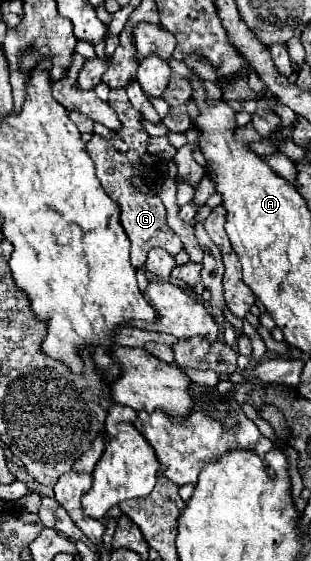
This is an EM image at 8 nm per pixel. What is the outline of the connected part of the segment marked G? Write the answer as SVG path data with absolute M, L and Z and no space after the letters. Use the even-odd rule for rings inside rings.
M112 89L112 91L110 91L110 97L108 97L108 103L110 103L110 107L118 113L118 119L122 121L122 127L118 129L118 135L120 135L120 137L124 139L124 143L128 145L128 151L126 151L126 153L116 151L116 149L110 147L108 141L102 139L100 135L92 135L92 139L86 143L86 149L88 149L88 155L92 157L92 161L94 161L94 165L96 165L96 175L98 175L98 179L100 179L102 187L106 189L106 193L108 193L110 197L114 197L114 201L116 201L118 207L120 207L120 223L122 223L122 227L124 227L124 231L126 231L126 235L128 235L128 239L130 239L130 243L132 243L130 261L132 261L132 265L134 265L136 269L140 269L140 267L144 267L144 261L146 261L146 255L148 255L150 249L162 247L162 249L166 249L168 253L178 255L178 253L182 251L182 241L180 241L180 237L170 229L170 225L168 225L168 221L166 221L166 207L164 207L164 203L160 201L160 197L158 197L158 195L148 197L148 195L136 191L136 189L132 187L132 183L130 183L130 179L132 179L134 175L138 175L138 169L134 169L134 165L140 165L140 163L142 163L140 157L146 153L148 133L146 133L146 131L142 129L142 125L140 125L142 113L138 113L138 111L130 105L130 101L128 101L124 89Z

